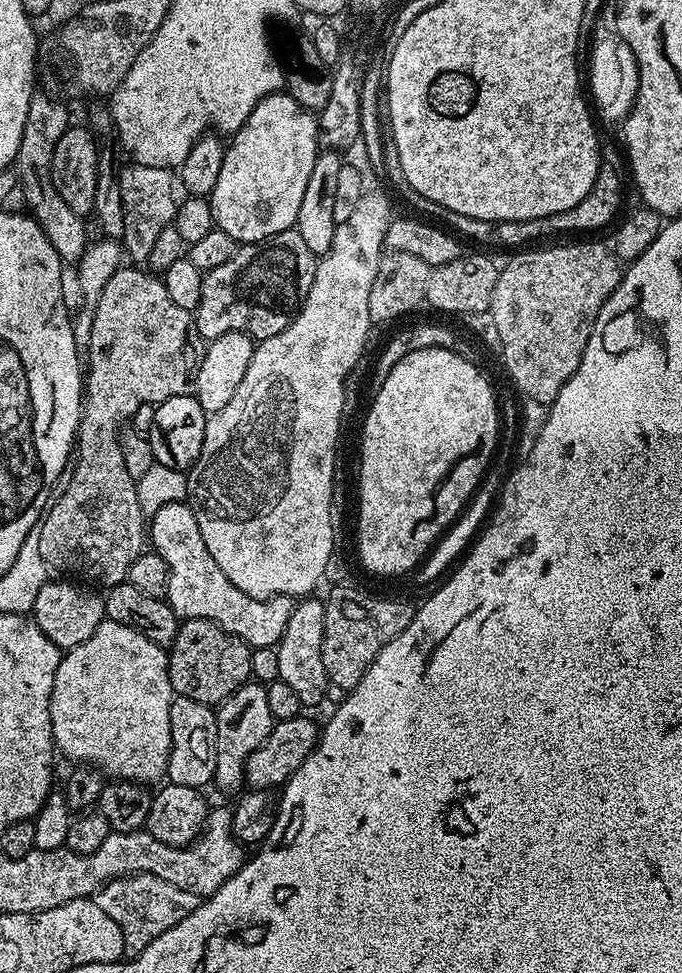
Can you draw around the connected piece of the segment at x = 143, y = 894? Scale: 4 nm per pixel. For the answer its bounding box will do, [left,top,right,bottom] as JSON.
[95,872,201,956]

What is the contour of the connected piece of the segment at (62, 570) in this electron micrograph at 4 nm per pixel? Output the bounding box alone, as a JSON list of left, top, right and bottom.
[38,266,202,586]

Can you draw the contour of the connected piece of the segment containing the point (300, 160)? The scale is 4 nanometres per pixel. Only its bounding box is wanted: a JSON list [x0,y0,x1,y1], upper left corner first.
[210,91,318,244]

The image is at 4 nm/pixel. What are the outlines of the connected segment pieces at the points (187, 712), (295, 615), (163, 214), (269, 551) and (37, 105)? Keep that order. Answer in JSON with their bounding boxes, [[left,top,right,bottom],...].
[[166,695,218,789],[275,598,330,705],[120,162,178,262],[187,194,394,600],[14,91,90,262]]

